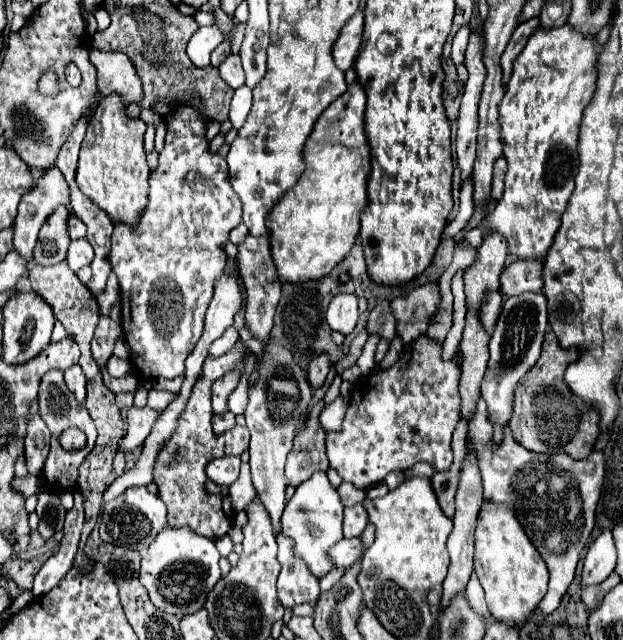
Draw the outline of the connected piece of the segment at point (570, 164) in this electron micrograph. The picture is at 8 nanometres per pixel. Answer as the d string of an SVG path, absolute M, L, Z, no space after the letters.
M539 25L537 31L527 39L525 49L513 63L513 75L499 105L499 121L505 143L503 155L509 165L505 175L505 193L497 201L497 207L481 221L481 225L466 233L463 245L477 249L482 244L483 236L495 231L507 239L511 255L517 255L521 259L543 259L547 255L557 227L561 225L561 213L565 211L569 195L573 191L573 179L579 165L579 123L583 119L587 103L591 103L595 95L595 59L595 41L581 31L575 31L571 25L561 25L553 29Z

